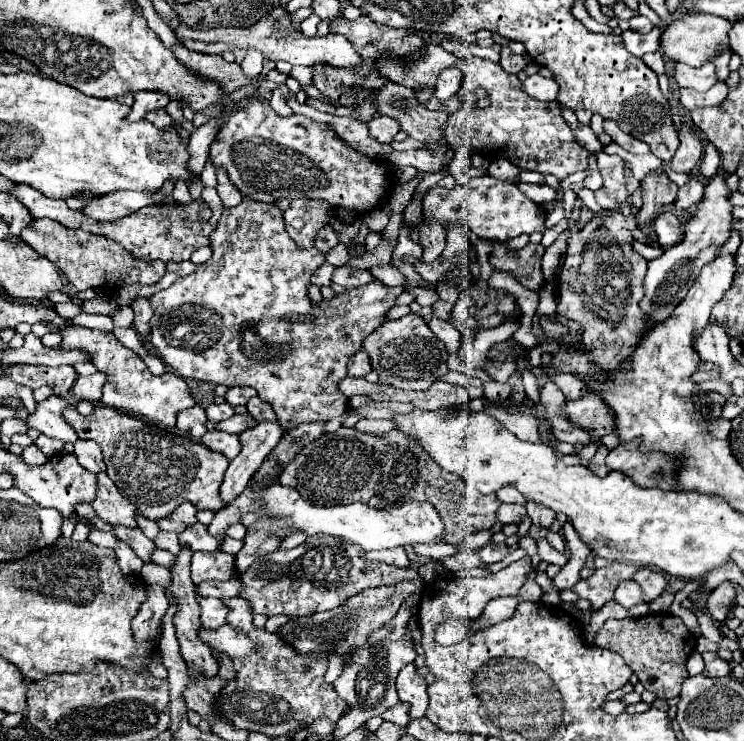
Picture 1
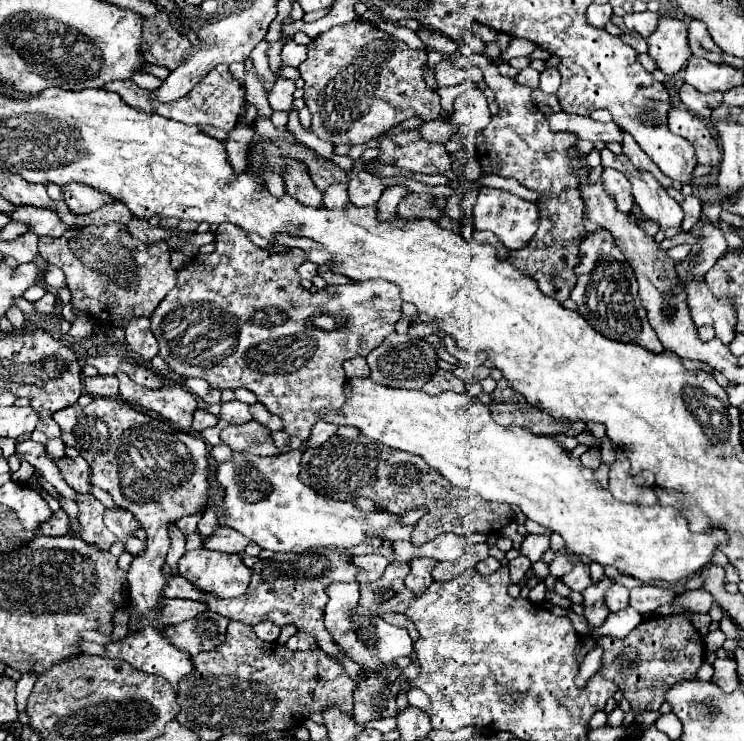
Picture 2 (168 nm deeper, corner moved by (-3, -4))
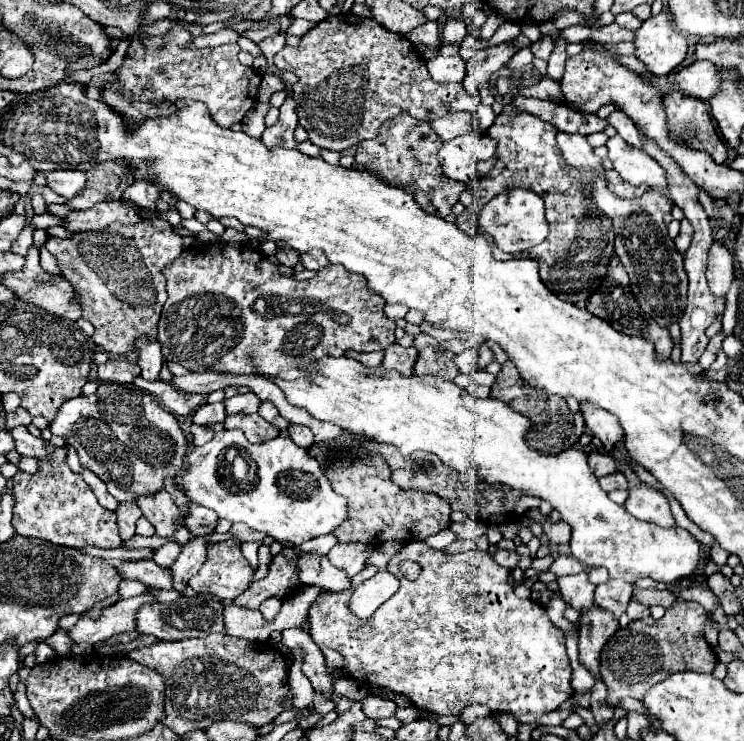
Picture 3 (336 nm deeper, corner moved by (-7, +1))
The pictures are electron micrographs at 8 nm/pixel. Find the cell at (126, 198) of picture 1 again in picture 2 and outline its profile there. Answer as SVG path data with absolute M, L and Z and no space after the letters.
M72 183L72 187L62 187L62 191L64 191L64 201L78 215L84 215L100 207L102 195L88 187L80 187L80 183Z

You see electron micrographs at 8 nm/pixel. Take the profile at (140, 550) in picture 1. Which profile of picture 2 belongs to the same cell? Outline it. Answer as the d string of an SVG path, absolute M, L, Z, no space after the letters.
M106 509L104 523L122 543L126 543L130 537L136 537L136 531L140 529L140 523L136 523L136 517L124 509L120 509L120 511Z

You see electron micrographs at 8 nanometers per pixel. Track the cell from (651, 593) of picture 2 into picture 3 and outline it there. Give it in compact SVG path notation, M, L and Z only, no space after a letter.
M630 602L630 604L628 604L628 610L626 610L626 616L630 618L630 622L634 622L634 620L640 620L640 618L646 618L646 616L650 616L650 608L646 608L646 606L640 606L638 602Z

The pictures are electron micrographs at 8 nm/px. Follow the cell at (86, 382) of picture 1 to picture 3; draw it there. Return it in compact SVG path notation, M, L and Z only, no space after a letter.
M110 358L104 364L98 364L98 376L102 382L132 382L140 376L140 366L126 358Z

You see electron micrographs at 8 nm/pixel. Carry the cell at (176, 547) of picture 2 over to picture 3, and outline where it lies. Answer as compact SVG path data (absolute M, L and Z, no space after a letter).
M166 490L138 496L136 504L148 518L148 522L156 528L158 536L172 536L182 526L180 514L176 514L176 504L172 502L172 498L168 498Z

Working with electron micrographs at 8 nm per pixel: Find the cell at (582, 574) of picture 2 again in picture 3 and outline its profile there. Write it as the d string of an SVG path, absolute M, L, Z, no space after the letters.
M586 572L558 578L558 584L560 584L560 596L562 596L562 600L568 606L572 606L574 610L578 610L580 616L582 616L582 612L586 612L586 610L592 608L596 586L588 580Z

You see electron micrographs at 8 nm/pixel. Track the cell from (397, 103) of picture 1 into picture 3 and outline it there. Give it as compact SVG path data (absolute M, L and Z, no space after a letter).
M452 112L432 122L432 130L446 142L476 130L476 118L470 112Z

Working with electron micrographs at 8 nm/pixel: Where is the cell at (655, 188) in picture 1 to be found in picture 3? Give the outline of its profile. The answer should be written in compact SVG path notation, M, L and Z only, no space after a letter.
M622 110L612 112L612 114L608 116L608 124L612 124L626 142L630 142L630 144L636 146L636 148L642 148L642 146L640 146L640 134L638 134L636 124L634 124Z

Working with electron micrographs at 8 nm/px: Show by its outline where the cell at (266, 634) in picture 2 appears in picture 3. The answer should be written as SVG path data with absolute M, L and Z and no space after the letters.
M268 598L266 602L260 604L258 610L262 612L262 616L264 616L266 620L274 620L276 614L278 614L278 610L280 610L280 606L282 606L282 600L280 600L280 598Z

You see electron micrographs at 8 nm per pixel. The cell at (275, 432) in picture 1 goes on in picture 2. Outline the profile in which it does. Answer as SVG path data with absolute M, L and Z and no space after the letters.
M210 507L210 509L204 511L204 515L202 515L200 523L198 523L198 529L202 533L202 539L206 539L208 535L212 535L220 527L218 517L220 517L220 509L218 507Z

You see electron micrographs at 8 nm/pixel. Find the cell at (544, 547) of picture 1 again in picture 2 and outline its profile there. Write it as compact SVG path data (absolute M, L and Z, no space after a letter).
M558 553L556 559L550 563L550 575L554 575L554 577L566 575L570 569L572 569L572 561L564 553Z

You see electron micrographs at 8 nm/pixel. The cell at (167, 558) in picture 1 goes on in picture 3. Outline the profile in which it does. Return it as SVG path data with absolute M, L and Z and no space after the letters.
M122 502L116 508L116 522L120 528L120 538L122 540L130 540L134 536L136 530L136 520L140 518L140 508L134 502Z

